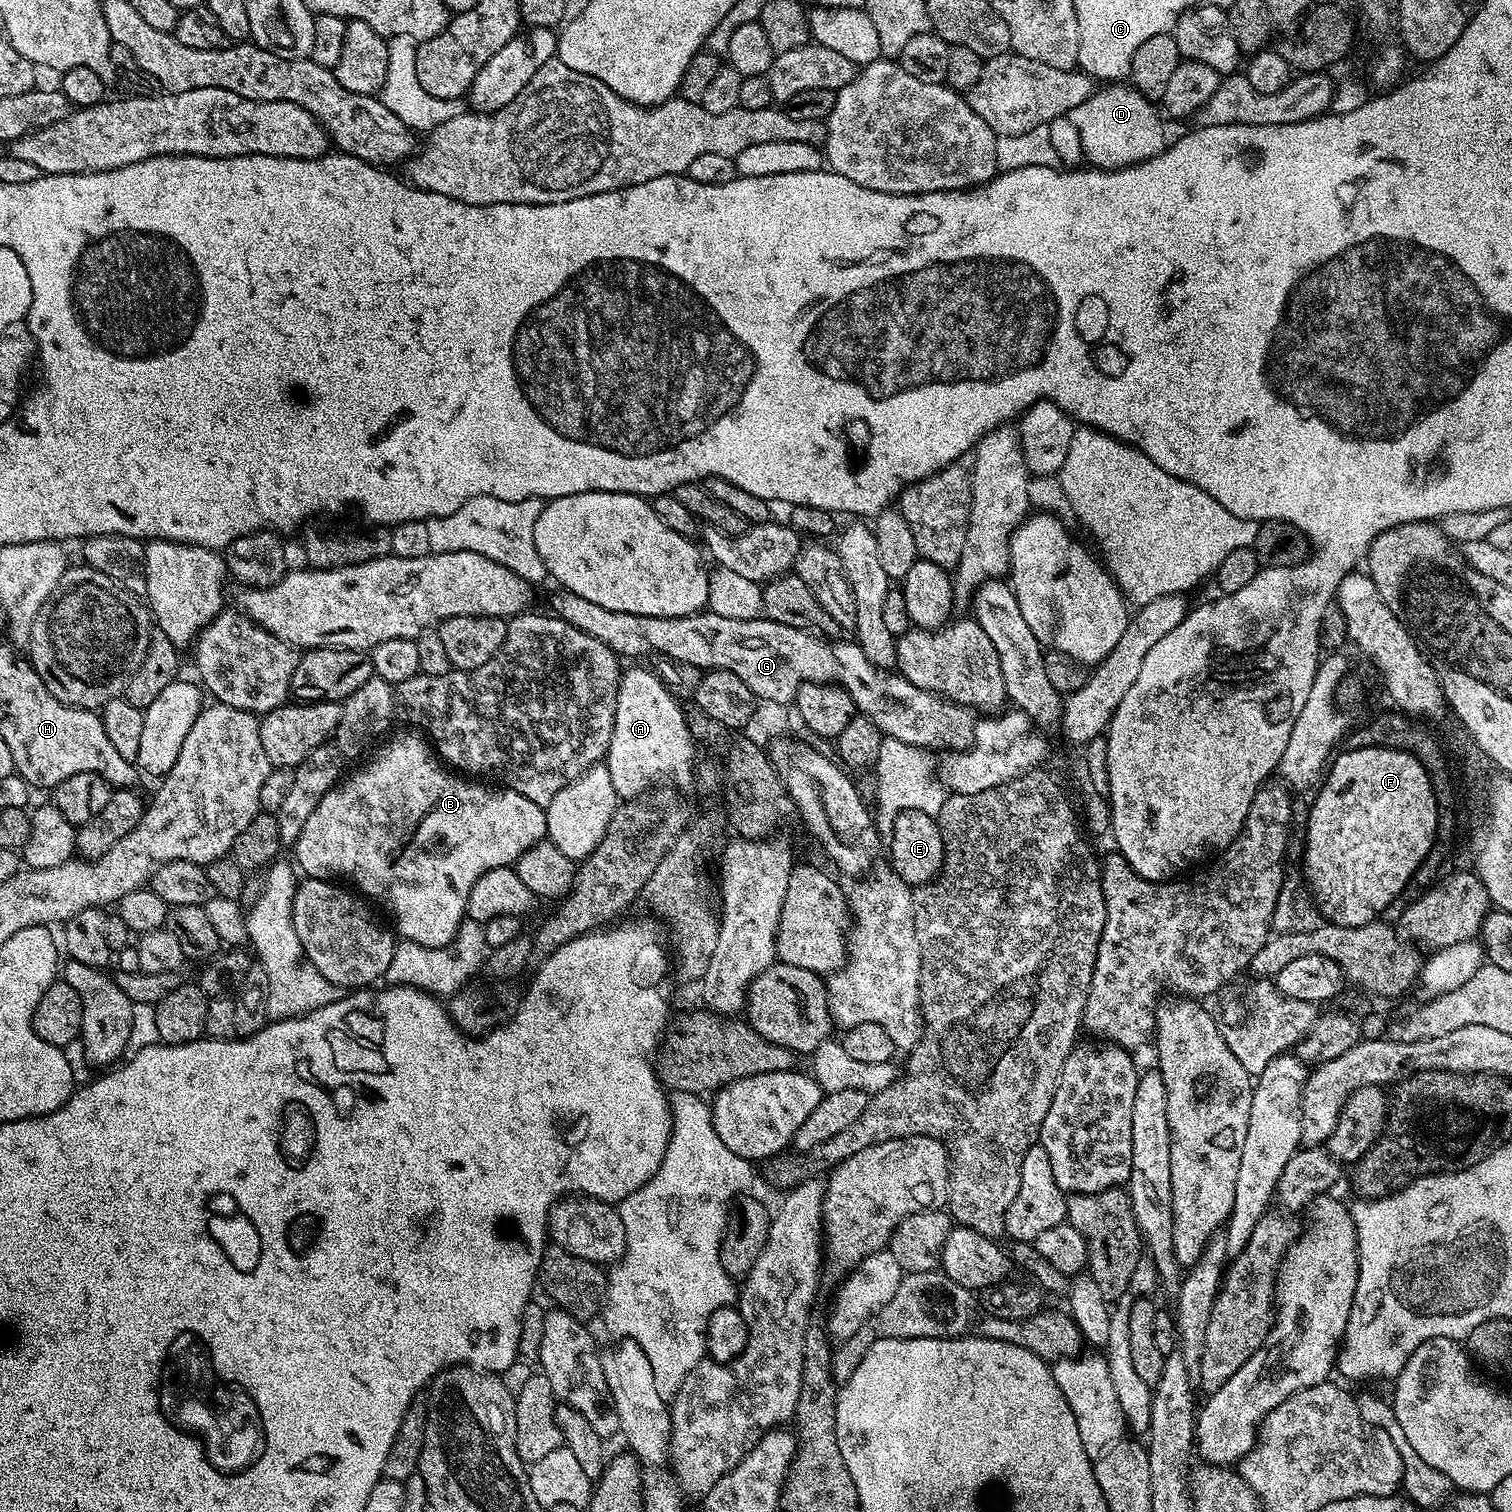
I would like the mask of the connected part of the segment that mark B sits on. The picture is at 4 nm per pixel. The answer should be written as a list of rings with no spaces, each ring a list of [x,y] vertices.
[[[408,730],[405,736],[394,737],[365,768],[358,769],[359,767],[357,767],[351,775],[341,779],[335,788],[329,790],[326,798],[322,798],[322,802],[318,802],[318,807],[314,809],[314,814],[310,814],[310,819],[306,821],[306,826],[302,826],[302,834],[294,842],[297,860],[295,860],[295,863],[303,875],[305,872],[306,875],[313,876],[316,879],[313,881],[316,882],[331,881],[328,880],[331,876],[345,876],[346,879],[353,880],[357,884],[355,887],[369,901],[377,900],[392,915],[392,920],[396,923],[397,928],[395,928],[395,931],[403,939],[410,942],[418,942],[418,946],[441,948],[450,943],[458,934],[460,924],[466,918],[468,899],[470,898],[470,890],[474,886],[474,882],[478,882],[478,878],[482,874],[486,874],[486,870],[515,865],[516,860],[523,852],[530,850],[530,846],[539,844],[541,840],[547,837],[548,827],[546,826],[546,818],[544,817],[544,808],[541,805],[530,802],[530,798],[522,798],[522,794],[518,794],[509,788],[503,786],[488,786],[492,788],[483,788],[480,785],[483,783],[473,782],[471,779],[465,778],[455,771],[446,770],[439,755],[434,751],[433,745],[423,735],[420,735],[420,737],[415,736],[415,734],[420,735],[415,731]]]

